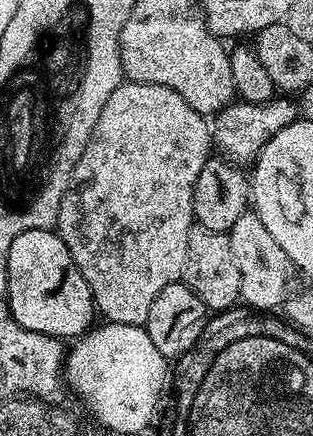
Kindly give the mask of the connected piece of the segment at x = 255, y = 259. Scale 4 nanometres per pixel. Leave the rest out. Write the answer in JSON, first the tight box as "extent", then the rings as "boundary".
{"extent":[228,210,295,310],"boundary":[[[246,210],[239,214],[235,226],[228,232],[231,242],[231,254],[239,266],[241,300],[248,307],[258,310],[277,310],[284,305],[290,295],[289,279],[295,276],[292,262],[283,254],[283,246],[271,238],[267,226],[257,217],[256,212]]]}

